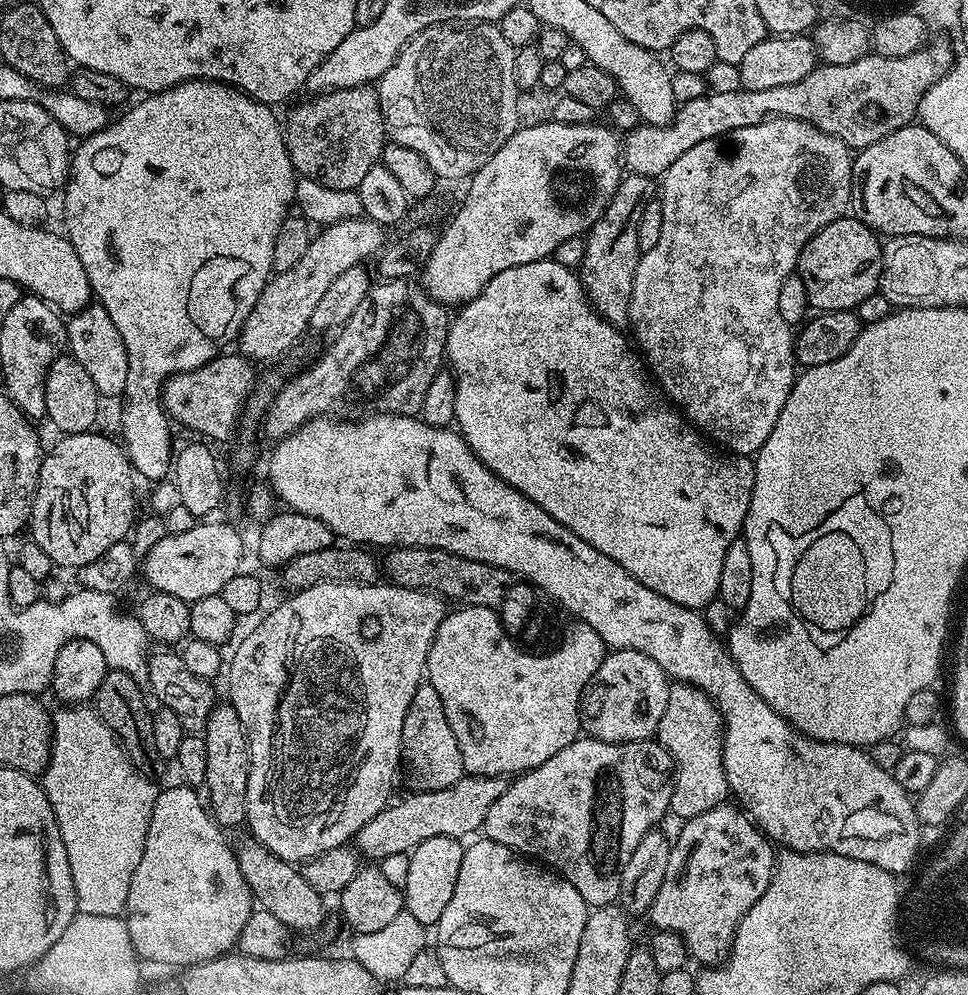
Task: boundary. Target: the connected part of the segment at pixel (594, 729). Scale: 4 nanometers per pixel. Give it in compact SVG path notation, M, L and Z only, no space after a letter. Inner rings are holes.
M638 650L609 651L604 657L602 666L593 674L591 682L584 688L580 696L580 727L585 737L611 744L622 742L638 742L651 740L658 730L658 722L662 722L662 714L666 714L666 698L670 687L670 677L654 662L654 658L646 658Z

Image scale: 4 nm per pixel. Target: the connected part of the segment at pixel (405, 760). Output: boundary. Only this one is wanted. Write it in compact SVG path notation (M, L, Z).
M421 683L416 688L406 718L403 719L401 761L410 788L415 791L445 789L460 780L464 774L461 752L446 720L442 700L430 683Z

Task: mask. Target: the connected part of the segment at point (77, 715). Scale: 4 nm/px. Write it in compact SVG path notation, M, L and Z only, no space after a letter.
M64 706L59 709L60 713L55 713L54 727L52 730L52 757L48 763L48 768L42 773L42 787L48 796L50 806L54 810L54 818L60 827L62 842L66 846L66 858L70 862L70 874L74 878L74 894L76 895L77 913L85 912L86 914L106 914L107 916L120 916L127 909L128 895L130 894L130 878L134 878L134 870L138 870L138 862L142 862L142 850L146 846L146 838L150 830L150 818L154 814L154 802L158 795L156 780L143 776L132 764L132 760L124 753L124 748L102 722L102 718L97 712L88 706Z

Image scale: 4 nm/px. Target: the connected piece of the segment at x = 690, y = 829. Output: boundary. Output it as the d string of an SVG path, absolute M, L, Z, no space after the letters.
M732 802L714 806L714 810L706 810L706 814L698 814L679 826L680 833L672 840L670 866L666 866L662 890L658 890L658 898L651 906L651 911L656 912L655 927L678 934L682 942L686 942L689 957L695 963L697 960L700 966L716 966L725 959L732 943L732 933L740 925L740 919L770 886L774 871L773 845L752 823L751 816Z

